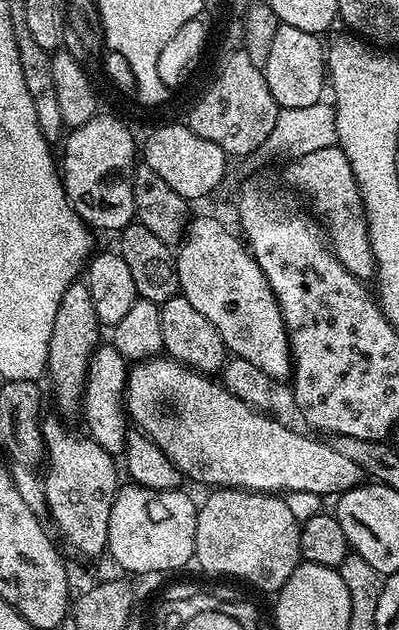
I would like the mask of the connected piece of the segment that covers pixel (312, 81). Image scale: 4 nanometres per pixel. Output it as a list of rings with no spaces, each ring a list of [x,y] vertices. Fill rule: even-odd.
[[[281,24],[274,36],[274,44],[270,48],[270,57],[262,68],[264,79],[270,88],[270,96],[274,96],[281,110],[290,108],[310,108],[310,104],[321,101],[326,94],[326,50],[321,39],[310,32],[302,32],[302,28],[294,28]]]

